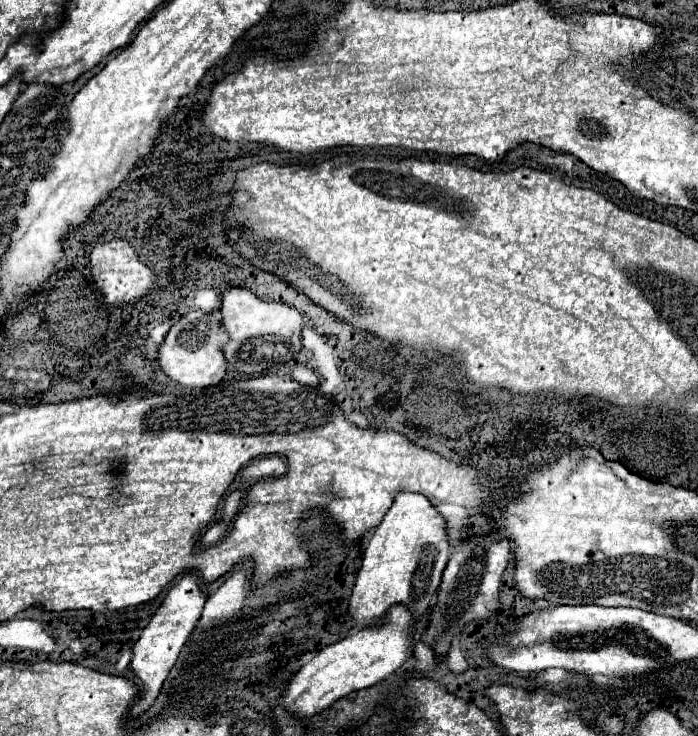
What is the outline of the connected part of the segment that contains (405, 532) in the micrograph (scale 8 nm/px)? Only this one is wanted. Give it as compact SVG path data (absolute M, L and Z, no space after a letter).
M399 492L363 552L363 564L349 602L357 624L377 624L385 610L397 602L409 606L415 616L425 614L435 602L435 590L449 552L447 524L437 508L423 494Z

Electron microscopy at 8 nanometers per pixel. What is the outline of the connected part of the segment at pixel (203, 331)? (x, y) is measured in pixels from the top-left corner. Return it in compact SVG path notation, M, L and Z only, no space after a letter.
M191 310L189 314L181 316L167 332L165 342L159 348L159 364L163 372L181 386L191 388L217 386L227 374L227 360L223 356L223 346L227 344L227 340L229 336L221 328L217 314Z

